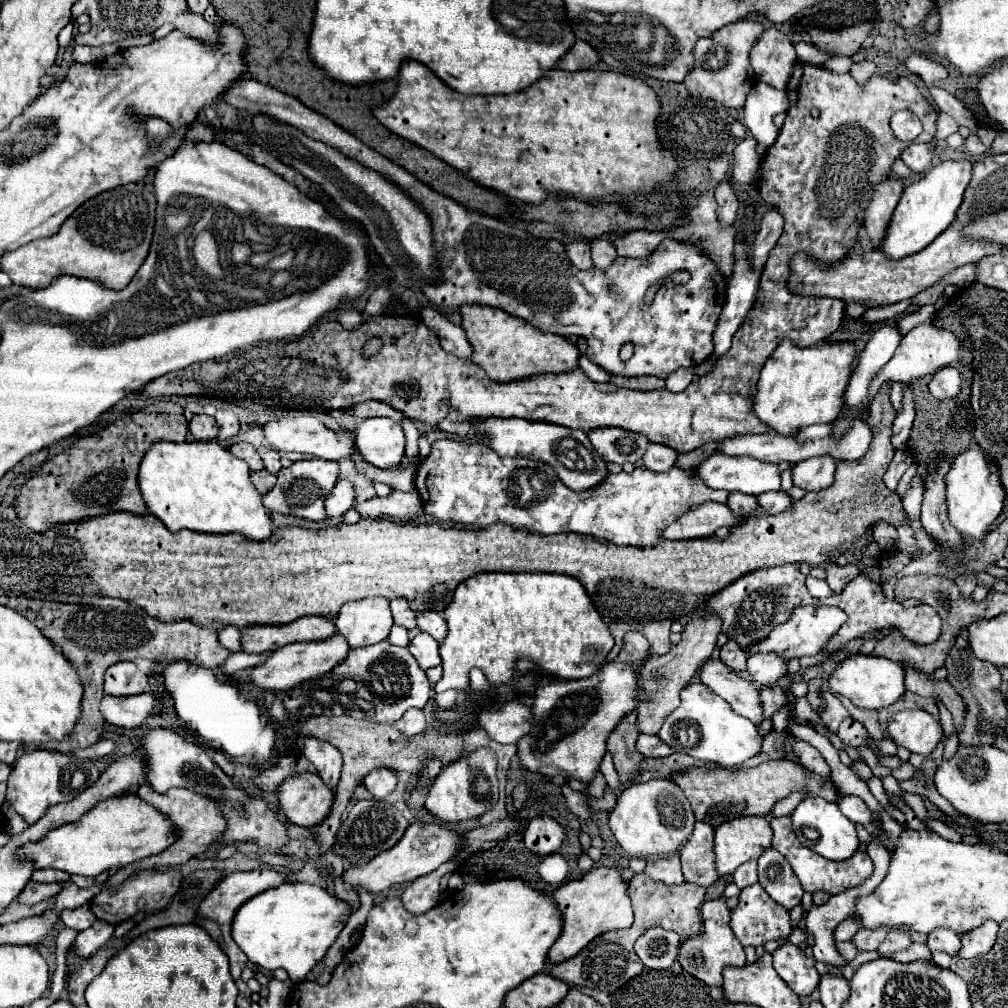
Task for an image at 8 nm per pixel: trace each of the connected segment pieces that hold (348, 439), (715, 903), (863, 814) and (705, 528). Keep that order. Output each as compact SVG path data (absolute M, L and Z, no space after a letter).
M300 414L300 416L288 416L282 420L274 420L262 426L264 428L264 438L268 444L276 450L286 450L286 452L300 452L300 454L312 454L322 460L338 460L338 458L348 458L350 448L354 446L354 432L352 430L340 430L334 432L326 428L320 420L316 420L312 414Z
M724 898L704 902L700 908L700 914L702 914L702 932L696 938L688 938L680 944L678 960L684 966L684 970L694 978L706 982L708 986L722 986L722 970L726 966L746 964L744 948L728 926L728 906L724 904Z
M842 796L838 804L840 804L838 808L842 810L842 814L846 818L850 818L852 822L860 822L860 824L866 826L868 832L874 832L874 826L870 824L870 810L868 810L868 806L866 806L866 802L862 798L858 798L858 796Z
M704 502L700 506L690 508L668 530L664 530L664 538L666 540L708 538L718 528L728 526L728 530L732 530L732 528L740 526L744 520L746 520L746 516L734 514L726 504L720 504L720 502Z

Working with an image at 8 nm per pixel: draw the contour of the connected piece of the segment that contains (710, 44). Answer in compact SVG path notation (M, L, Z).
M740 20L716 30L710 38L700 38L694 46L694 68L686 74L684 86L696 98L716 100L726 108L740 108L746 102L746 94L754 86L754 70L748 62L754 40L764 32L764 26L750 20Z

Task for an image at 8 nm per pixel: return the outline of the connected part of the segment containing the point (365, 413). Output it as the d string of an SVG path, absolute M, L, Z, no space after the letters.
M376 400L362 402L360 406L352 408L352 412L354 412L354 416L358 416L358 418L370 418L370 416L388 416L388 418L392 418L392 420L396 420L396 422L404 422L404 420L406 420L406 416L404 416L400 410L396 410L396 408L388 406L388 404L376 402Z

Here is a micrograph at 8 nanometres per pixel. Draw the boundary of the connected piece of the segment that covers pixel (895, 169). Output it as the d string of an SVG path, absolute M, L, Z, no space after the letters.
M896 160L892 164L892 174L896 174L900 180L910 180L910 178L918 178L914 172L910 172L910 168L902 162L902 160Z

